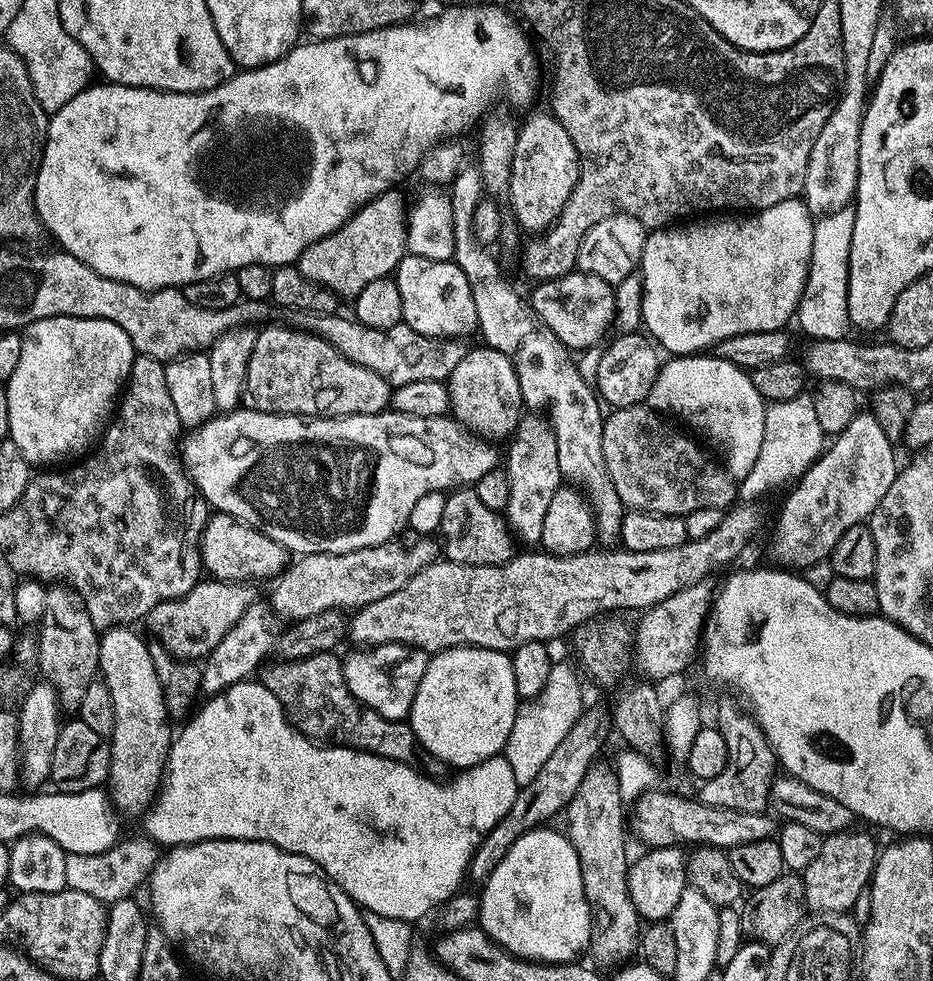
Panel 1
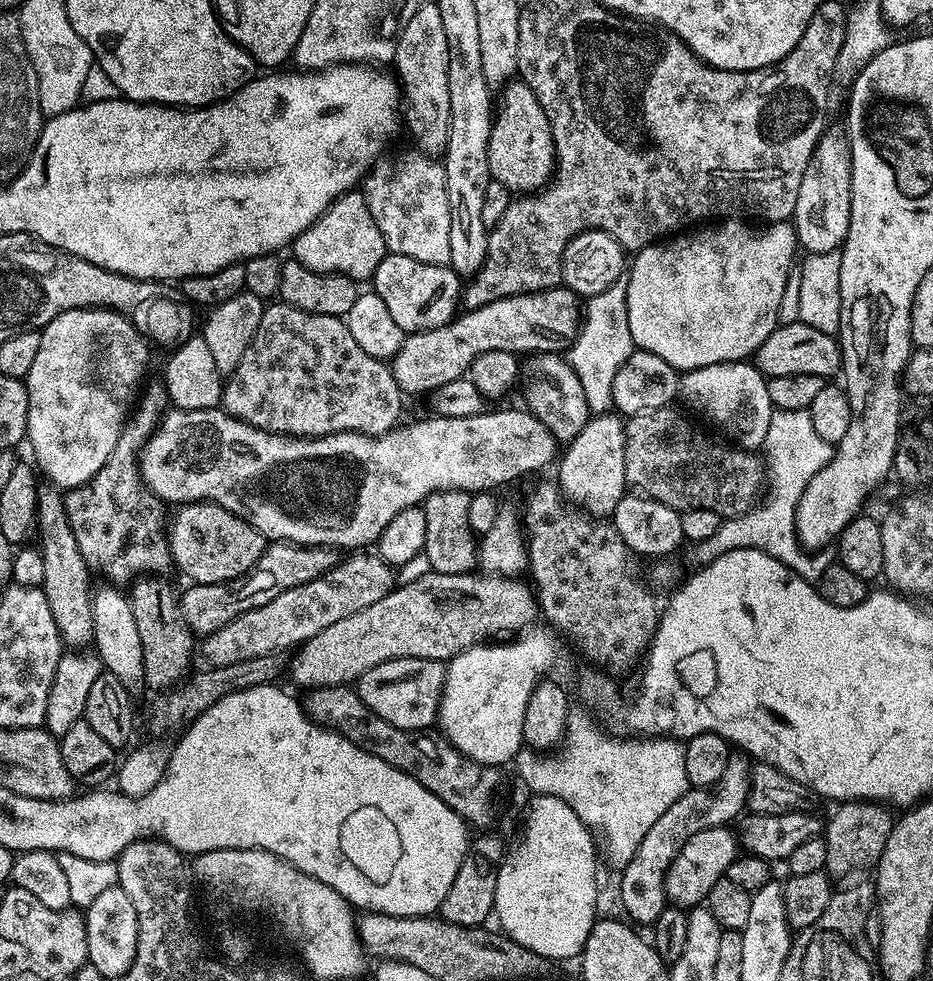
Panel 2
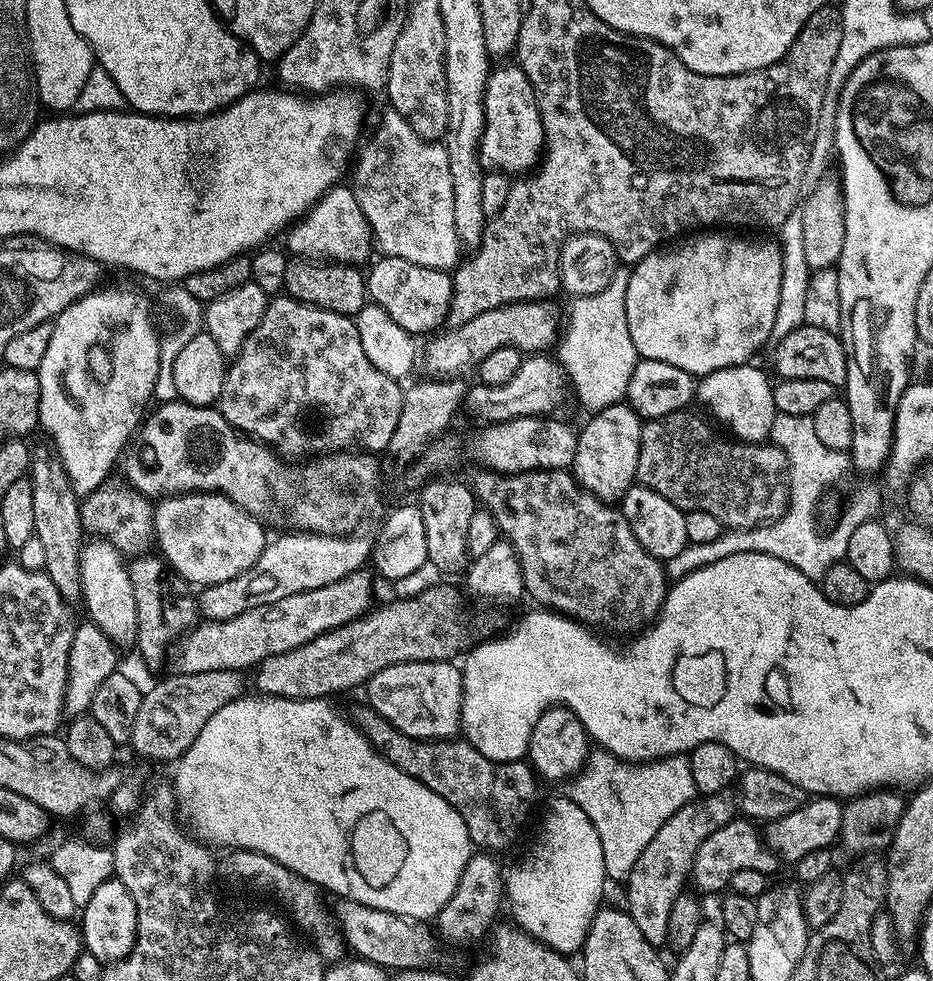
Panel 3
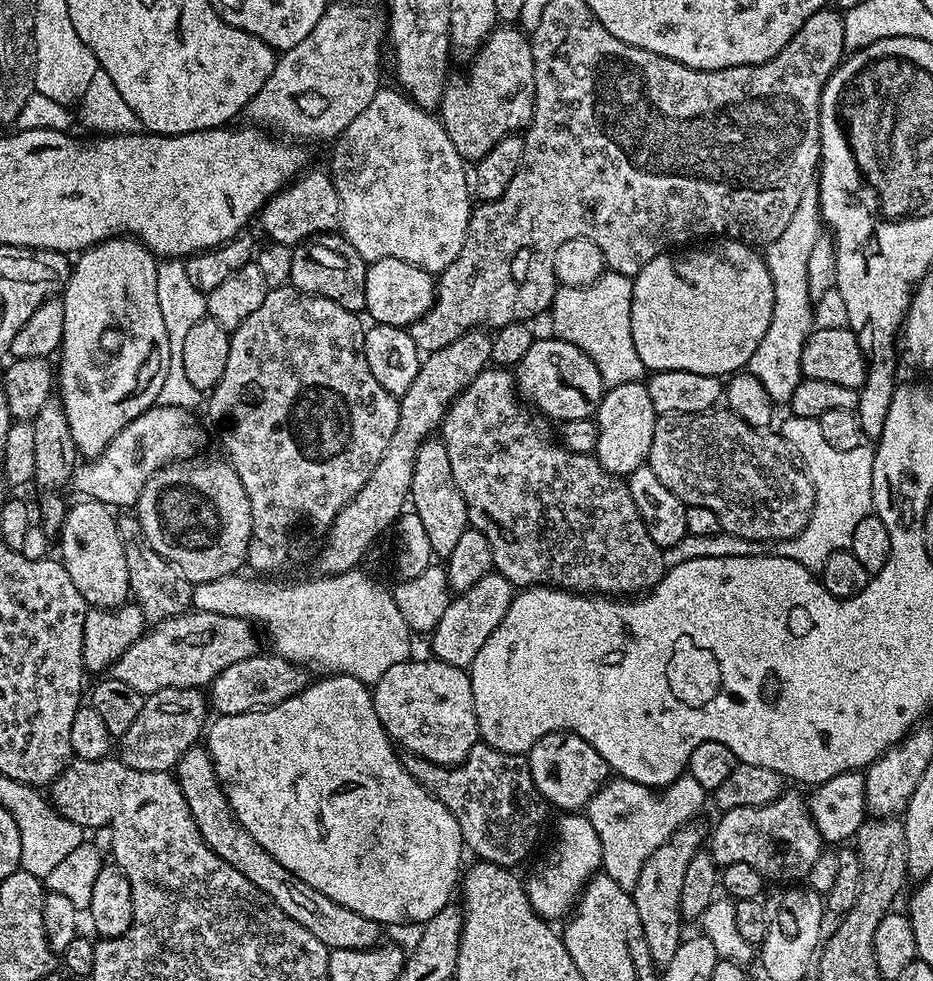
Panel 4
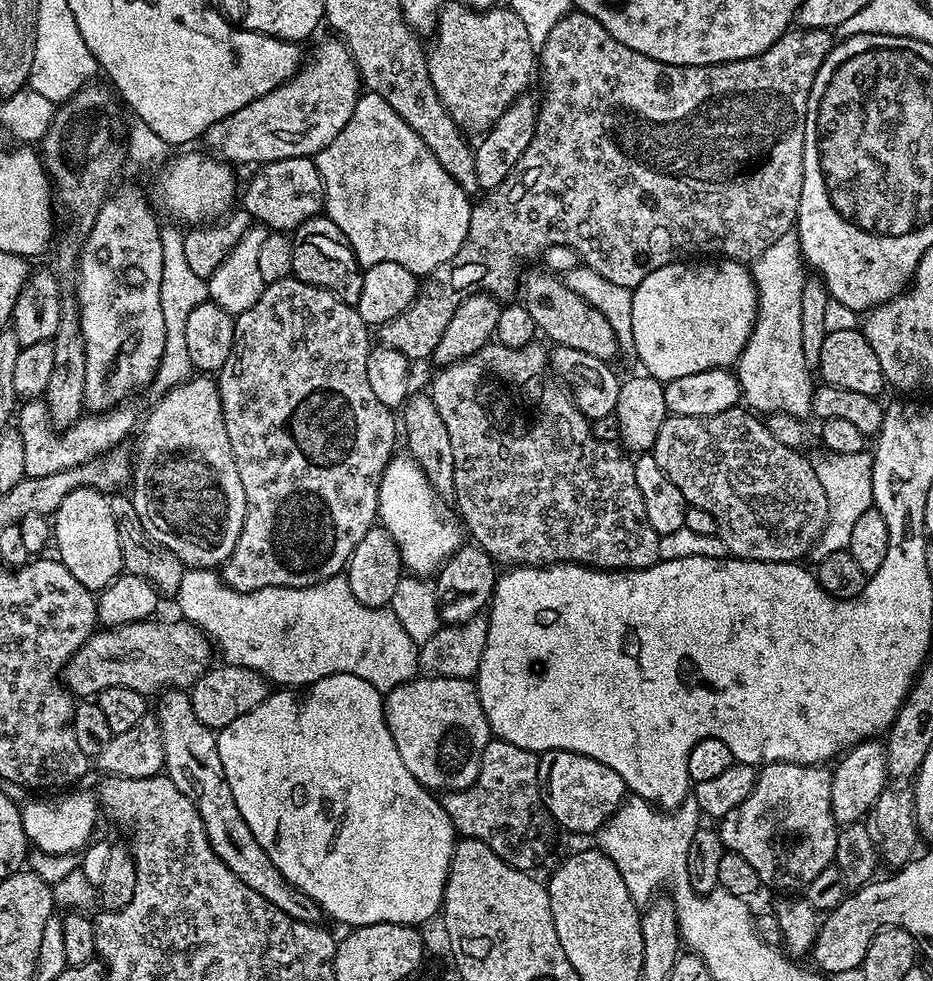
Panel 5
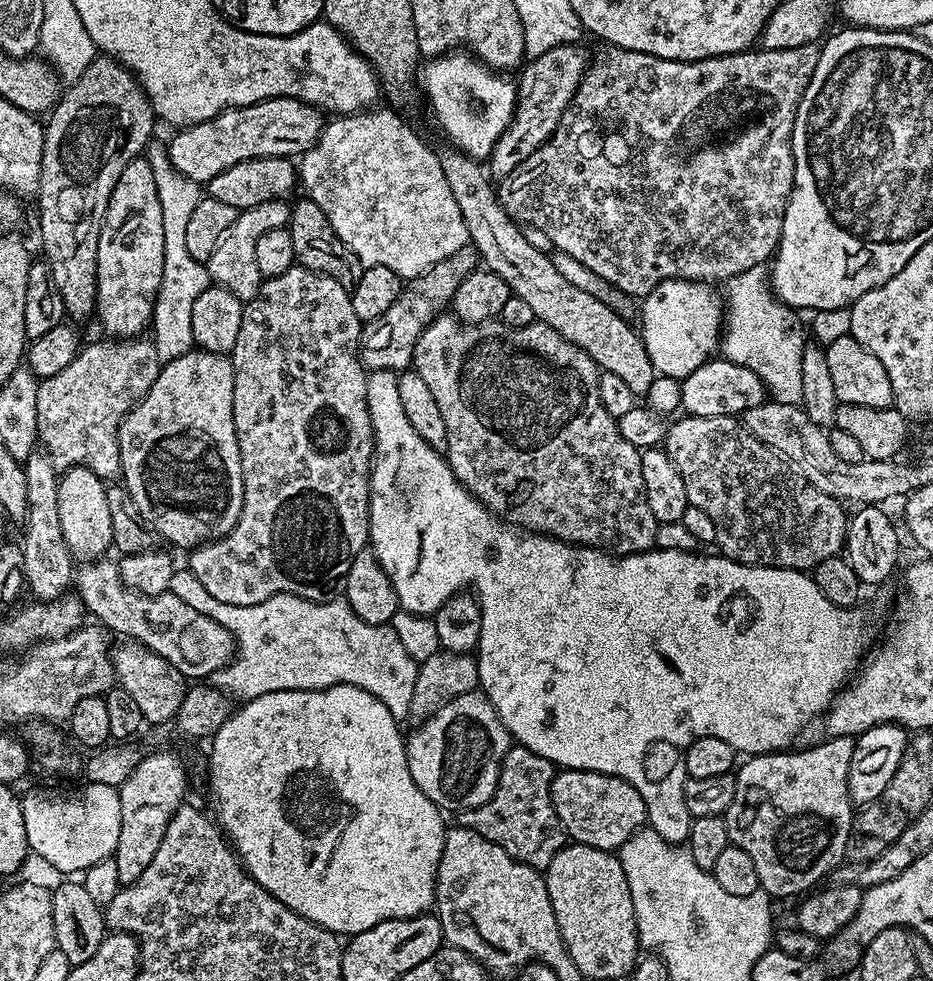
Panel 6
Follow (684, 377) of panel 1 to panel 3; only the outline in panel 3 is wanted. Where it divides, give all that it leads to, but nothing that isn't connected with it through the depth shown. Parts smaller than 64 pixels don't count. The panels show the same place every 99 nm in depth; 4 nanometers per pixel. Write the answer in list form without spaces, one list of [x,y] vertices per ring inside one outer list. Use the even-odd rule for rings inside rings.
[[[752,362],[739,364],[703,377],[698,384],[698,400],[725,424],[723,427],[735,439],[759,444],[773,435],[778,413],[774,406],[773,381],[768,381],[767,374],[754,365]]]

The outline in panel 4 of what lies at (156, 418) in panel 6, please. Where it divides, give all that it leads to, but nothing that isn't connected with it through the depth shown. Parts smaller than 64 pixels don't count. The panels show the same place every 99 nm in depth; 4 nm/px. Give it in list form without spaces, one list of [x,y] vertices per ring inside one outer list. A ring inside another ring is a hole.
[[[204,459],[165,464],[148,479],[134,505],[146,542],[194,586],[239,573],[248,558],[252,533],[250,498],[238,474],[227,459]]]

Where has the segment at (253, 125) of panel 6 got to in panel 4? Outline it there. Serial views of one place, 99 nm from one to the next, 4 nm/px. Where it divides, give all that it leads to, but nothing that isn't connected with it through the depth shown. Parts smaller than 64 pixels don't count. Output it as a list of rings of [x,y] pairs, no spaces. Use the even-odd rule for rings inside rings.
[[[329,3],[322,18],[318,18],[318,26],[298,42],[290,50],[279,53],[270,78],[266,78],[266,86],[258,90],[252,99],[250,113],[251,123],[276,134],[283,134],[296,142],[304,140],[335,141],[370,106],[374,94],[380,91],[380,47],[386,44],[386,16],[383,11],[371,8],[368,4],[336,4]]]

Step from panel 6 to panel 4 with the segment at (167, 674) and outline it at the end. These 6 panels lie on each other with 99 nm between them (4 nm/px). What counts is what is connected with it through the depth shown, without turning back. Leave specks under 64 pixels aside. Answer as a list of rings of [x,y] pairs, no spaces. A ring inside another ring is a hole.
[[[195,746],[186,750],[174,767],[174,775],[180,782],[182,798],[186,798],[186,806],[190,806],[190,814],[206,846],[210,846],[210,850],[214,850],[214,854],[218,854],[222,862],[234,866],[234,870],[238,870],[242,878],[254,882],[258,890],[262,890],[276,903],[282,914],[294,918],[294,922],[298,922],[302,930],[310,930],[310,934],[314,934],[314,938],[318,938],[318,942],[322,942],[330,950],[366,950],[381,943],[381,924],[370,918],[362,918],[362,914],[354,914],[354,910],[346,910],[346,906],[334,902],[334,898],[326,898],[326,894],[314,890],[314,886],[306,886],[306,882],[286,870],[286,866],[278,863],[252,837],[250,830],[236,821],[227,798],[220,790],[220,782],[207,747]]]

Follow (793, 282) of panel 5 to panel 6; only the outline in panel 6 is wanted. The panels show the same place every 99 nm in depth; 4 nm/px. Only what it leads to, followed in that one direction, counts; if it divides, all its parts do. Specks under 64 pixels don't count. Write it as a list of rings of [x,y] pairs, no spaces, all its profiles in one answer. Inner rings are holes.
[[[759,264],[732,275],[723,283],[722,294],[725,301],[725,327],[720,347],[723,357],[758,374],[771,399],[801,405],[806,328],[802,326],[801,315],[775,296],[767,265]]]

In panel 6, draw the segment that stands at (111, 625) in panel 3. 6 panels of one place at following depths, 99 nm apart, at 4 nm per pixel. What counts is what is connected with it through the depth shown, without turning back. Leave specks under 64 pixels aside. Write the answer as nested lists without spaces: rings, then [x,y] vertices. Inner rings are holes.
[[[70,468],[60,476],[58,519],[62,525],[62,538],[66,538],[66,546],[77,561],[95,562],[107,553],[104,551],[112,548],[108,488],[89,468]]]

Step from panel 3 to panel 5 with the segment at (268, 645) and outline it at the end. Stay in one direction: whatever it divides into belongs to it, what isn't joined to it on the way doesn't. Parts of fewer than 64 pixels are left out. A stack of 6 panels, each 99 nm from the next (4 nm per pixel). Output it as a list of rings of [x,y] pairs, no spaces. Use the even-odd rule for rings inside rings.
[[[183,618],[158,619],[94,631],[65,665],[64,687],[80,698],[99,697],[100,692],[110,690],[110,686],[126,686],[145,694],[190,689],[213,663],[213,641],[199,625]]]

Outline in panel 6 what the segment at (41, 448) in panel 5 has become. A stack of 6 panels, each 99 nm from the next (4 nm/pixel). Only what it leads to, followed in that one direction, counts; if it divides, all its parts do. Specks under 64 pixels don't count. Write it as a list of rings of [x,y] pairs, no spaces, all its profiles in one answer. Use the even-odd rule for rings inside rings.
[[[103,338],[97,344],[85,343],[80,351],[76,353],[76,357],[70,362],[70,366],[66,366],[66,370],[54,374],[50,378],[40,380],[37,383],[38,390],[38,434],[40,435],[39,443],[42,445],[42,451],[50,458],[50,462],[58,470],[67,470],[70,468],[89,468],[94,474],[98,474],[100,479],[105,482],[121,475],[120,471],[120,447],[118,446],[118,434],[120,433],[120,423],[124,420],[124,415],[129,412],[140,399],[150,390],[150,386],[154,386],[154,378],[158,378],[162,361],[158,358],[158,350],[154,350],[151,339],[148,338]]]

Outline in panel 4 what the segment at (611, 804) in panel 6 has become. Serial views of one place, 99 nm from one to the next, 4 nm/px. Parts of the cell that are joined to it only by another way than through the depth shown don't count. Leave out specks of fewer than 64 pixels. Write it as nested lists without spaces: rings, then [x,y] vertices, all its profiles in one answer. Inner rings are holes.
[[[551,732],[538,738],[526,753],[526,759],[540,797],[551,807],[553,804],[561,808],[559,811],[564,814],[587,809],[590,798],[594,798],[598,789],[610,779],[610,769],[602,754],[598,754],[598,750],[577,732]]]

